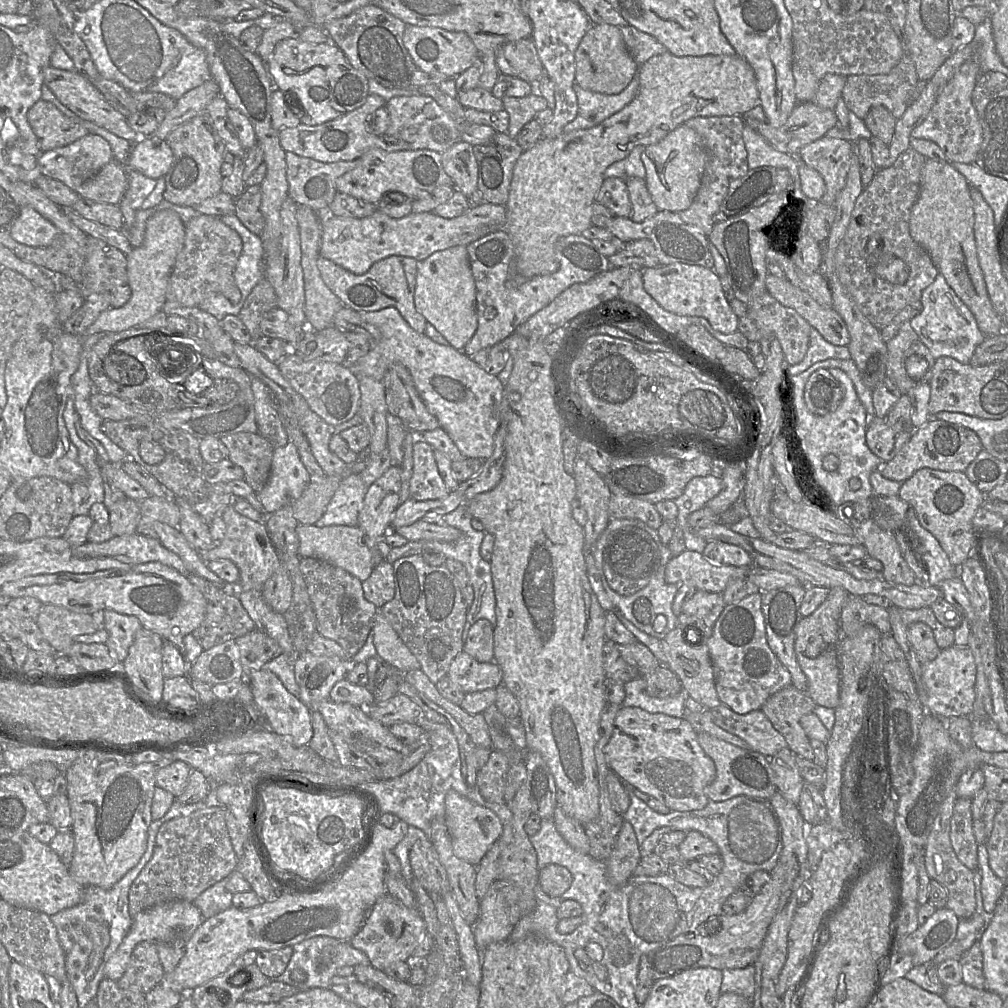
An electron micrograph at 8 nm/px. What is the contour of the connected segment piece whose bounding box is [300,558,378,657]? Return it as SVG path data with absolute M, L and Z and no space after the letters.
M301 558L300 571L307 586L321 636L338 643L351 657L365 644L378 608L364 597L362 582L345 570L315 558Z

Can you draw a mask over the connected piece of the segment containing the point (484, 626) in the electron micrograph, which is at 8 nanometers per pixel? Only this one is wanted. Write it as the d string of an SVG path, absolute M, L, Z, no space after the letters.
M480 619L471 626L463 651L481 663L494 661L494 626L489 620Z

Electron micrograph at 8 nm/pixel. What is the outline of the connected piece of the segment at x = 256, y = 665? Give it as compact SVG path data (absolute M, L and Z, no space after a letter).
M258 629L235 640L243 667L243 675L259 670L262 666L281 654L277 641L268 637Z

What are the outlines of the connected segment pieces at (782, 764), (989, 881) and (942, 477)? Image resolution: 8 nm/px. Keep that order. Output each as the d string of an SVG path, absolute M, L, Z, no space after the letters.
M783 748L768 758L774 772L777 791L786 800L797 805L806 783L795 764L795 754L789 748Z
M978 844L978 871L981 875L981 895L983 900L983 908L987 913L993 913L996 909L996 904L1005 890L1004 883L992 871L988 853L985 844Z
M931 468L917 470L902 483L898 493L898 496L915 510L922 527L934 535L950 562L958 569L968 557L973 556L972 520L977 509L983 505L985 495L964 472Z

